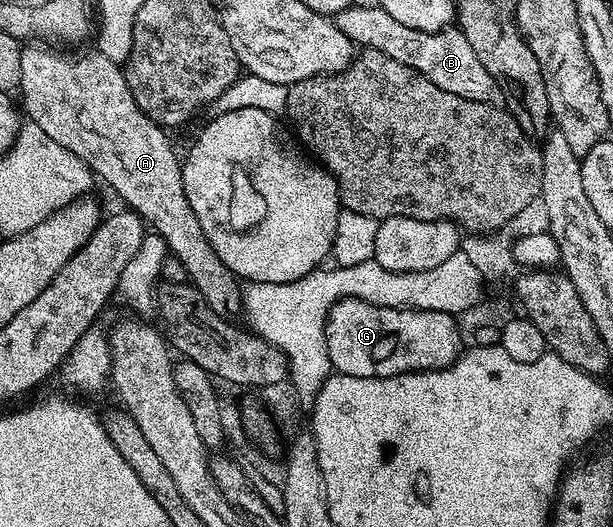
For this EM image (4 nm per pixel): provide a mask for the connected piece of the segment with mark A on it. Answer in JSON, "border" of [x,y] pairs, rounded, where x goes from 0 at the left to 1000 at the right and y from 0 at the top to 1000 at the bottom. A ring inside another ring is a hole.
{"border":[[[51,80],[38,91],[34,102],[34,156],[31,157],[28,175],[29,180],[38,180],[38,197],[34,190],[34,205],[41,214],[42,226],[49,233],[67,239],[67,247],[73,247],[73,254],[80,254],[80,262],[86,262],[86,269],[93,269],[93,277],[106,277],[119,292],[126,292],[126,300],[132,300],[132,307],[139,307],[148,317],[150,328],[157,336],[162,334],[202,380],[209,397],[219,398],[233,412],[241,427],[250,431],[251,446],[259,448],[272,461],[272,476],[281,486],[287,486],[295,493],[302,512],[307,514],[307,533],[318,541],[321,552],[331,560],[334,573],[361,602],[369,602],[370,592],[390,592],[396,583],[396,565],[393,560],[393,539],[385,524],[372,512],[367,497],[361,497],[361,490],[354,490],[354,482],[347,474],[347,467],[341,467],[341,452],[334,452],[334,436],[328,436],[328,421],[321,421],[321,406],[315,406],[315,391],[308,391],[308,376],[302,376],[302,353],[299,351],[299,313],[294,298],[285,298],[285,288],[279,283],[279,266],[271,249],[253,235],[230,209],[230,201],[223,201],[223,194],[214,176],[214,165],[207,154],[207,139],[196,123],[178,118],[178,110],[171,110],[171,102],[165,102],[160,95],[147,95],[148,99],[135,99],[131,106],[101,106],[95,99],[95,89],[78,87],[70,80]]]}

